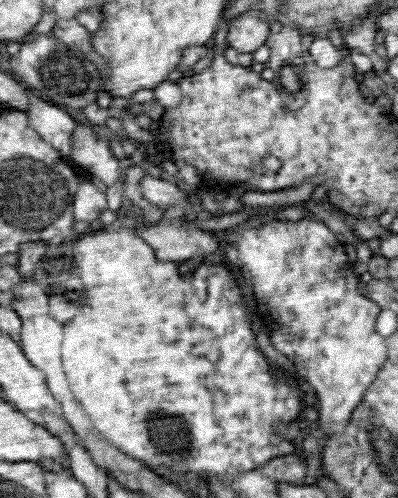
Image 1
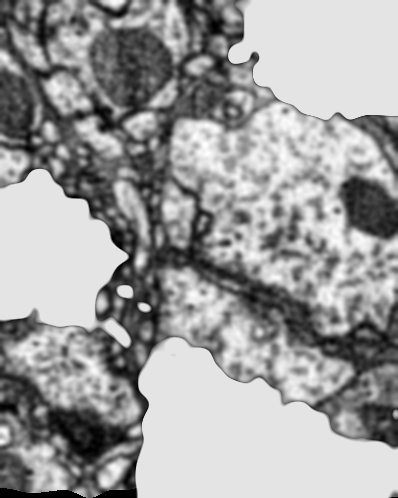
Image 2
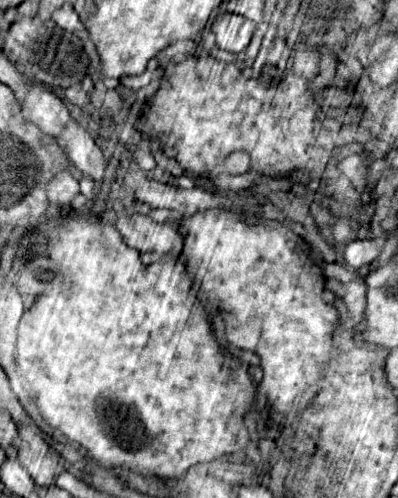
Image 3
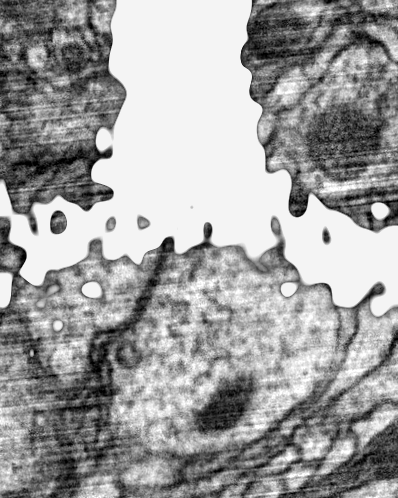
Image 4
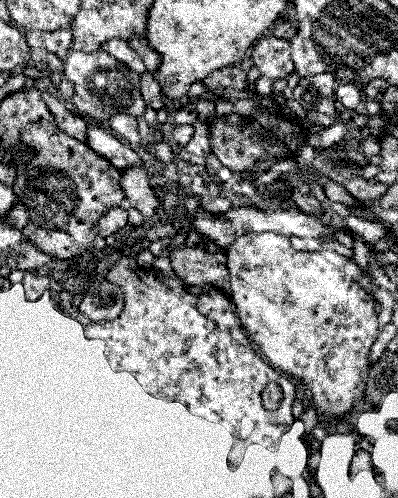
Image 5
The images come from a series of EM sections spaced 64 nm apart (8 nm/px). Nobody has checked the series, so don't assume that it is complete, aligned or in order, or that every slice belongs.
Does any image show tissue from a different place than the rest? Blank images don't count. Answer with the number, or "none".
none

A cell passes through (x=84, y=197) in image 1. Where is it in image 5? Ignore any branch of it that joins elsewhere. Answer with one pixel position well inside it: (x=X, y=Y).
(x=110, y=225)

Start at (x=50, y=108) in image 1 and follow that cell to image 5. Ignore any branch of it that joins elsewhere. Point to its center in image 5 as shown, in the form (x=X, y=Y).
(x=107, y=145)

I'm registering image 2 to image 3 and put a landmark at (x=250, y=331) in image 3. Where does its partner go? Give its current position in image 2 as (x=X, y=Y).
(x=267, y=328)

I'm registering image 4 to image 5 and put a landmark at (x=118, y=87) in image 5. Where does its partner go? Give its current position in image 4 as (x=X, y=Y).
(x=266, y=37)

